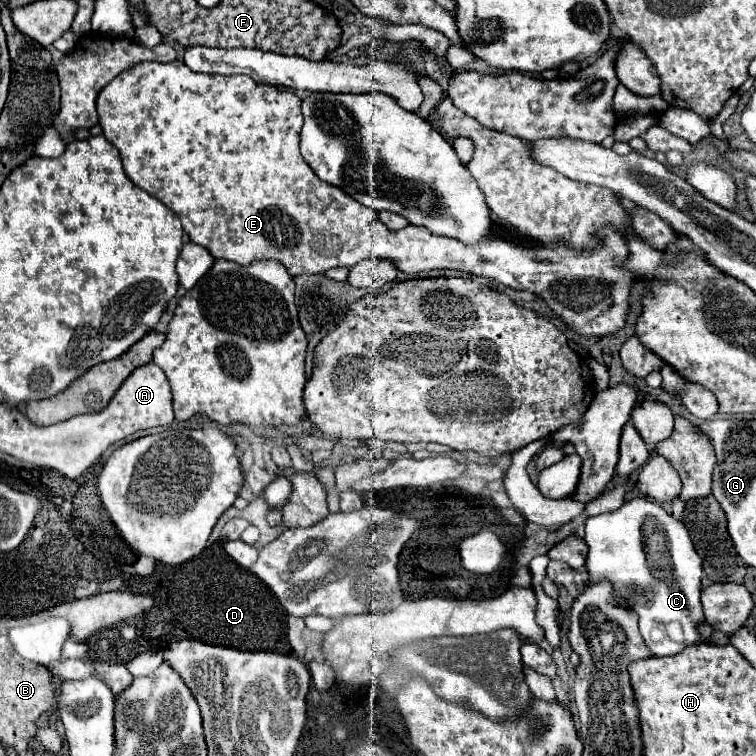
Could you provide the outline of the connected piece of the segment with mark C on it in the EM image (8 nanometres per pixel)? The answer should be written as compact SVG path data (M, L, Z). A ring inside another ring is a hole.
M639 497L627 501L621 509L613 513L603 513L585 519L585 543L589 545L587 569L589 581L609 579L615 585L615 595L619 595L625 605L635 609L641 621L641 635L653 655L677 655L689 645L703 643L699 633L699 623L703 621L703 609L699 601L701 593L701 557L693 549L691 537L683 523L669 515L659 503Z

